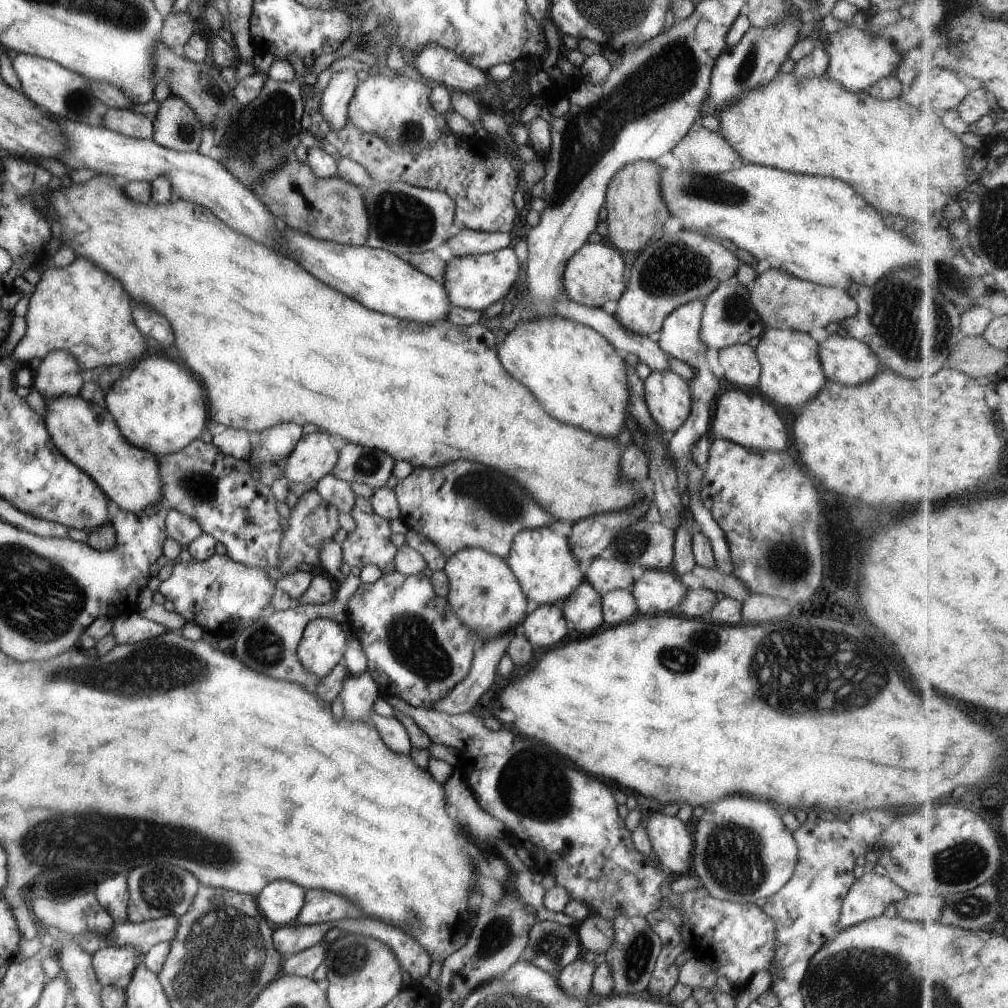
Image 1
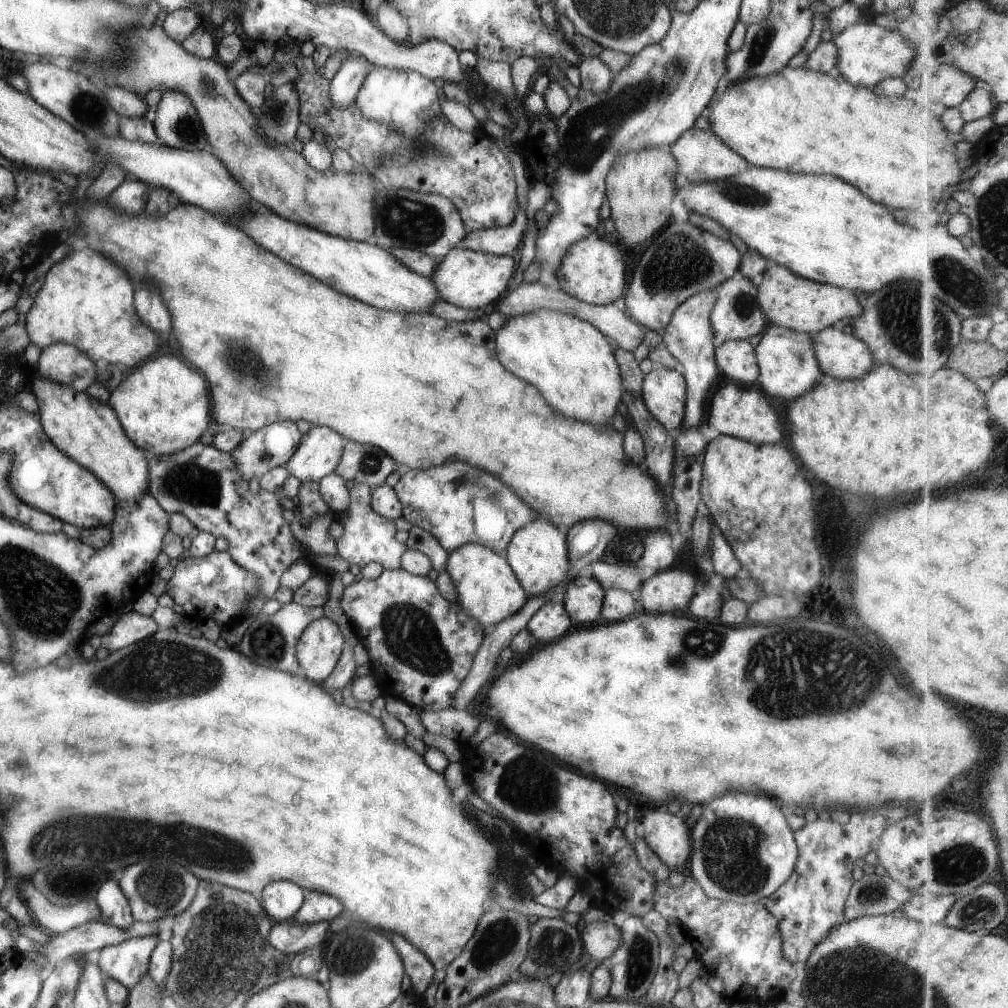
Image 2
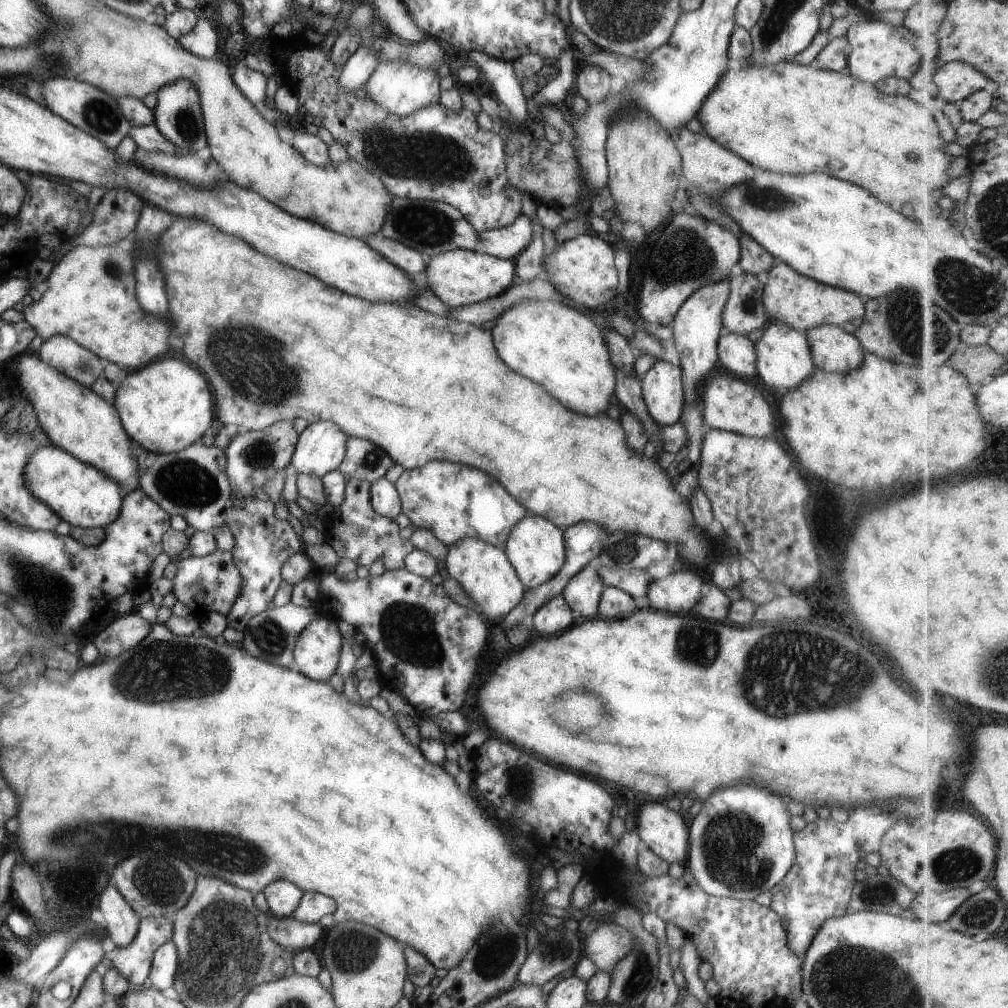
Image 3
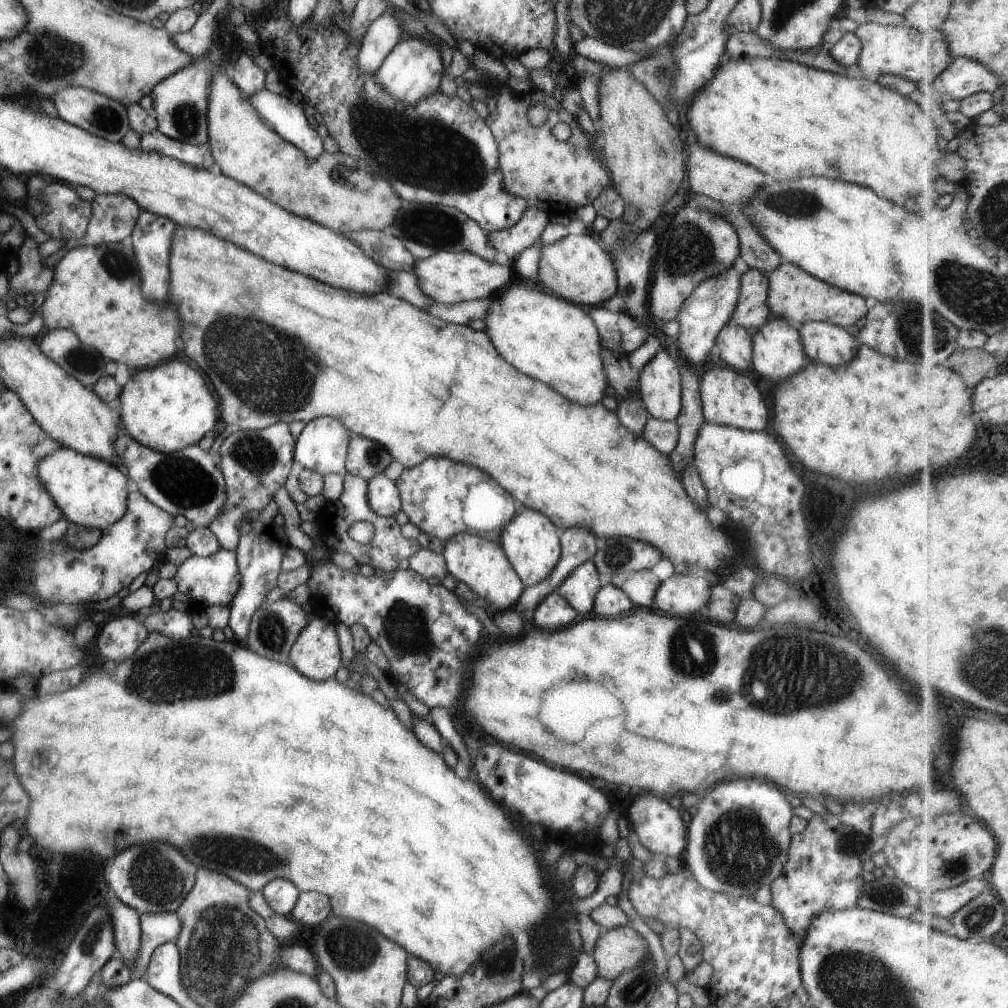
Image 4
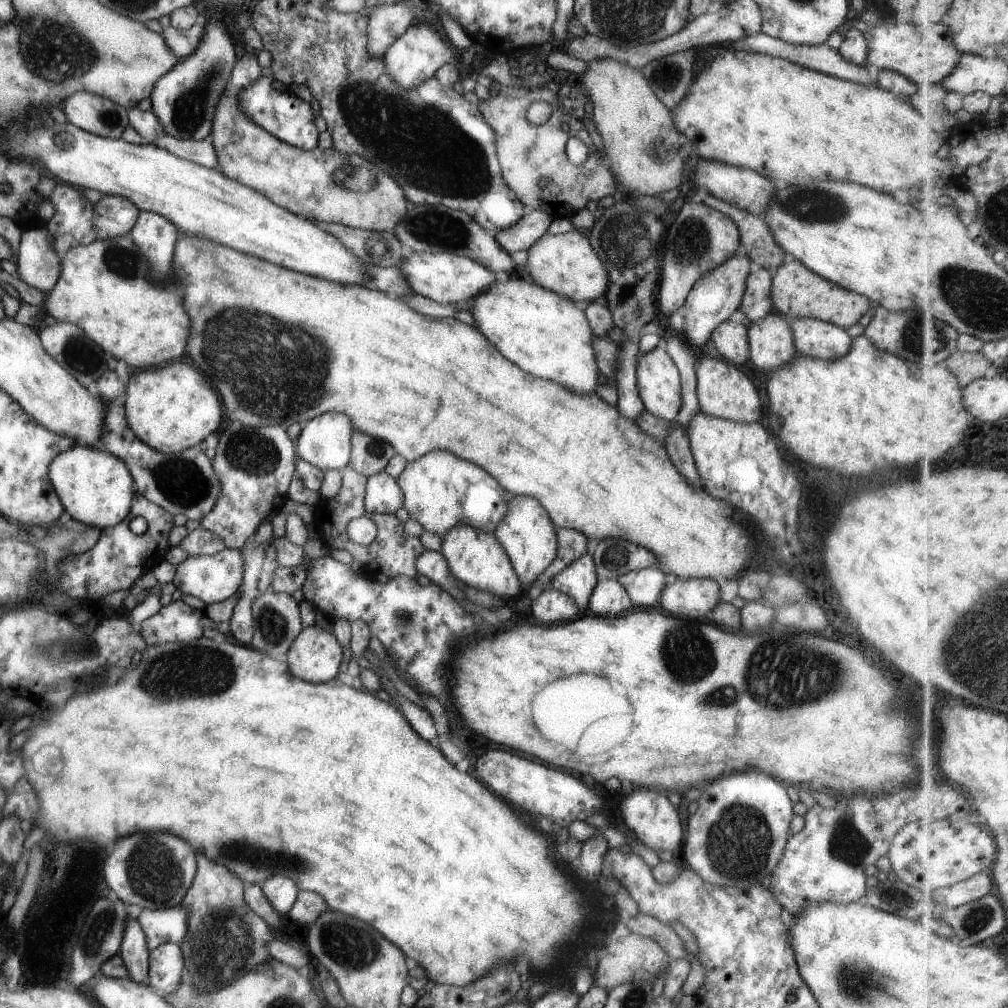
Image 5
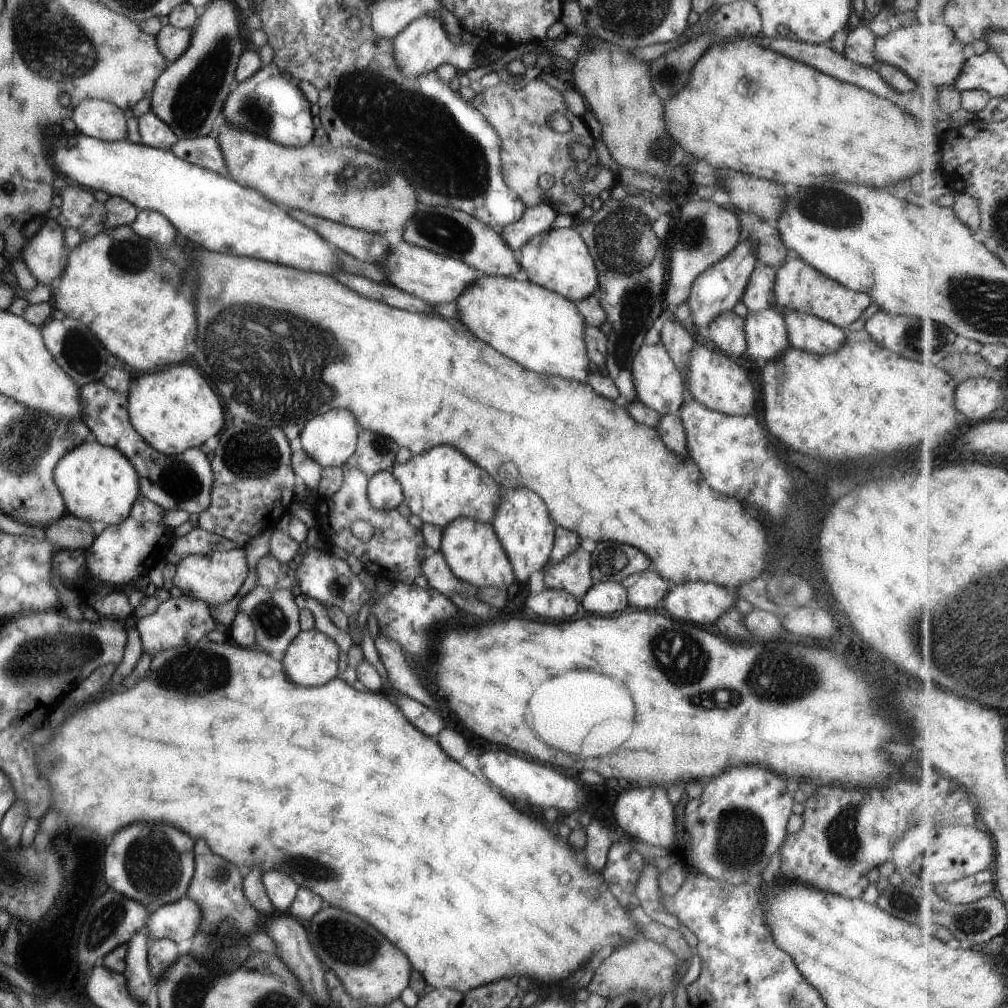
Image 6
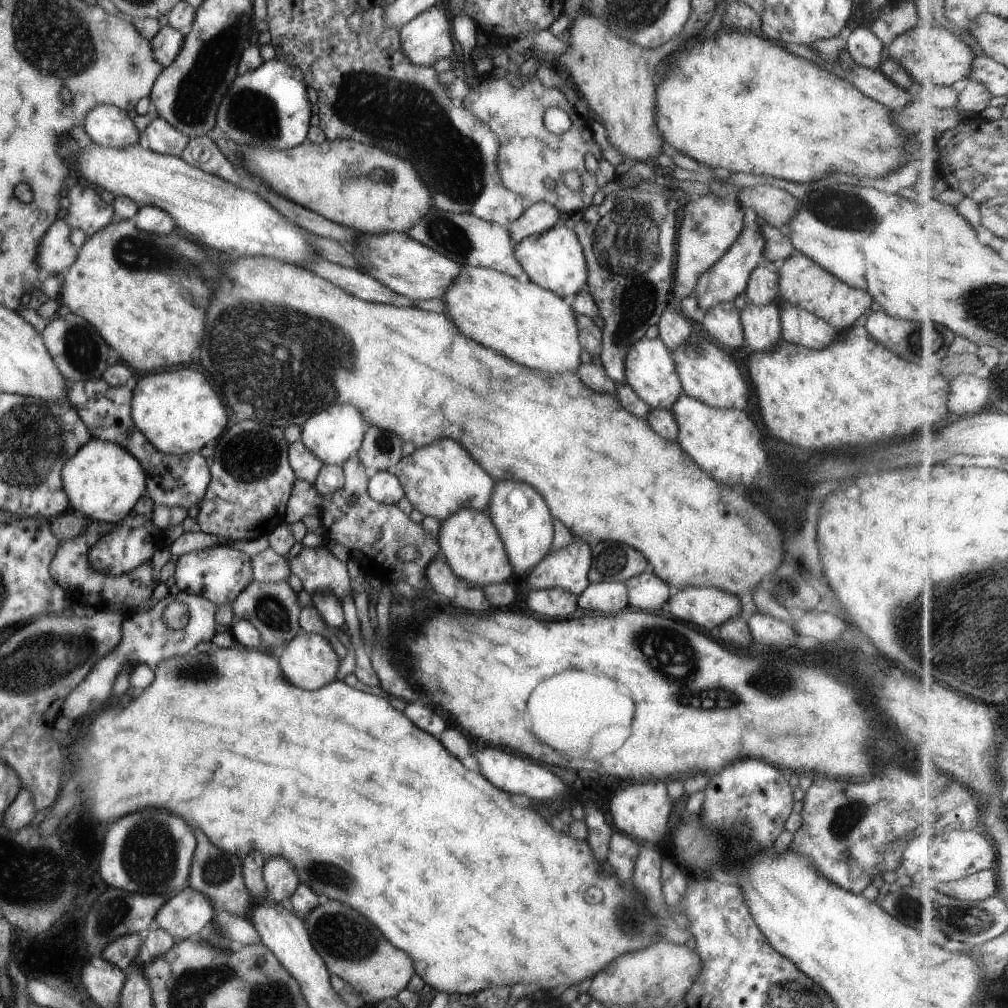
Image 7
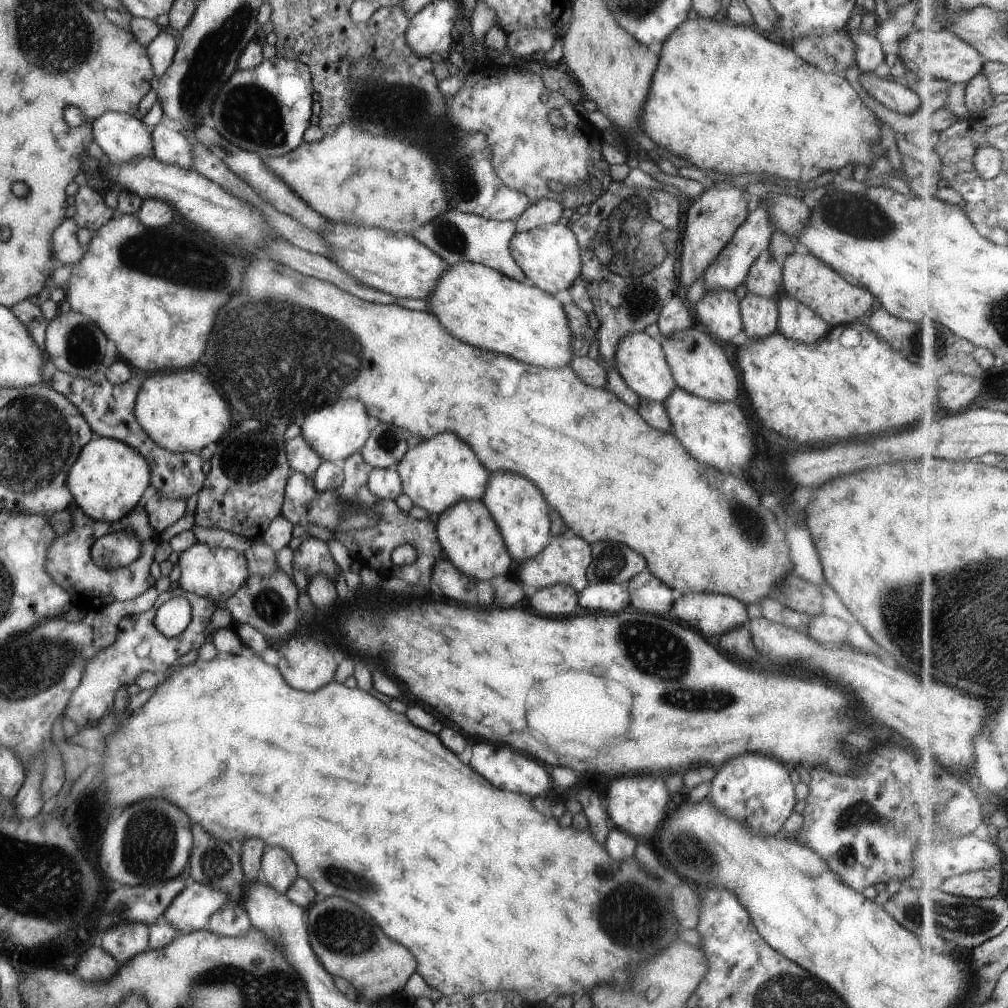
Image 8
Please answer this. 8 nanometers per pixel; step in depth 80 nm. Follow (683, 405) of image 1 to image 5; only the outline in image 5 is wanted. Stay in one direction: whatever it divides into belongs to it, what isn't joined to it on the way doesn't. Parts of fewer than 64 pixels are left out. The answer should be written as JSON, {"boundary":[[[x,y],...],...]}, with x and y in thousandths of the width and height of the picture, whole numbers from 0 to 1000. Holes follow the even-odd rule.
{"boundary":[[[656,341],[633,355],[631,365],[632,384],[640,406],[665,420],[678,400],[669,356]]]}

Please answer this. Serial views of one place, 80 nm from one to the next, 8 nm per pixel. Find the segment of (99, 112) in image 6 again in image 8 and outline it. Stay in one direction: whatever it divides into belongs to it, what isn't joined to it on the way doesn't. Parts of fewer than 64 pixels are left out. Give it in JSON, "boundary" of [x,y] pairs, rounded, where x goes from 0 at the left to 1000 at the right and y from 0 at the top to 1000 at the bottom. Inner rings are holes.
{"boundary":[[[113,110],[104,111],[88,123],[92,136],[104,152],[104,157],[121,164],[124,160],[131,160],[135,156],[153,156],[154,145],[150,134],[151,128],[139,117],[129,112],[118,112]]]}

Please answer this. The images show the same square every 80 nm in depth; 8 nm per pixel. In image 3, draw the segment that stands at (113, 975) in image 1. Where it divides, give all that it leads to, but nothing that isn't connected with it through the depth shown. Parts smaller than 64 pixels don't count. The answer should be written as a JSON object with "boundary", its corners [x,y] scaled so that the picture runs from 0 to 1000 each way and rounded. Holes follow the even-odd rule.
{"boundary":[[[145,910],[138,915],[135,931],[126,939],[105,944],[99,955],[114,960],[133,979],[146,972],[154,942],[172,930],[172,913],[166,910]]]}

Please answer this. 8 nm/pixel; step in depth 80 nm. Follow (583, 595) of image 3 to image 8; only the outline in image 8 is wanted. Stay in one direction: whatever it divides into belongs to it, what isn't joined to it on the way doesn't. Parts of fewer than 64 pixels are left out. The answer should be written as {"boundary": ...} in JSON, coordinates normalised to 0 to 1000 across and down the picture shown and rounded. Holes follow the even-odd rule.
{"boundary":[[[565,528],[546,533],[543,541],[531,552],[513,562],[513,570],[517,579],[526,587],[551,579],[566,581],[572,588],[584,580],[582,565],[587,558],[585,540]]]}

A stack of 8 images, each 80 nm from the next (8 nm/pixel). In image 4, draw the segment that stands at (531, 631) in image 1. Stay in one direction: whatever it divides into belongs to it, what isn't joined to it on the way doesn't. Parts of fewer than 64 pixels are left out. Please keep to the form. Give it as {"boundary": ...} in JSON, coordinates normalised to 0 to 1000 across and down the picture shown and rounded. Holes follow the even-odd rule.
{"boundary":[[[552,585],[535,597],[527,610],[536,623],[551,627],[575,613],[574,607]]]}

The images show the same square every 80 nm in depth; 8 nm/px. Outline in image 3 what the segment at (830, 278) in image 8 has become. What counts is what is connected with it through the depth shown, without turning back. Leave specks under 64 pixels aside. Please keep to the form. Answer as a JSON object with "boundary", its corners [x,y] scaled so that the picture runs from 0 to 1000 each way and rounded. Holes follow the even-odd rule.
{"boundary":[[[772,260],[762,269],[757,301],[764,315],[798,329],[814,321],[836,323],[843,317],[856,315],[858,311],[857,296],[853,293],[803,277],[779,260]]]}

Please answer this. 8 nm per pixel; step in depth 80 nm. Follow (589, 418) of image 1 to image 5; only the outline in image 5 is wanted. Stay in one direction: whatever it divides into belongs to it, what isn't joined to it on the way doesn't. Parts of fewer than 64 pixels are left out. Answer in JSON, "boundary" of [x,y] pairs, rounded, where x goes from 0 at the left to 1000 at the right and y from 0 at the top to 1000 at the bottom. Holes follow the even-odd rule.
{"boundary":[[[520,272],[512,276],[496,275],[482,288],[466,298],[470,323],[494,346],[498,353],[510,359],[520,369],[553,379],[573,391],[589,390],[593,381],[593,364],[589,353],[589,331],[578,304],[530,281]]]}

